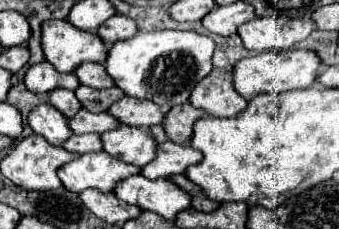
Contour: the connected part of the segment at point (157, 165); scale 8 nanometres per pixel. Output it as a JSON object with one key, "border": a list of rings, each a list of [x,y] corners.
{"border":[[[163,142],[163,144],[157,144],[155,160],[145,164],[141,168],[141,174],[149,180],[169,178],[169,176],[175,176],[175,174],[183,174],[187,166],[197,164],[199,160],[203,160],[203,154],[193,150],[191,146]]]}

